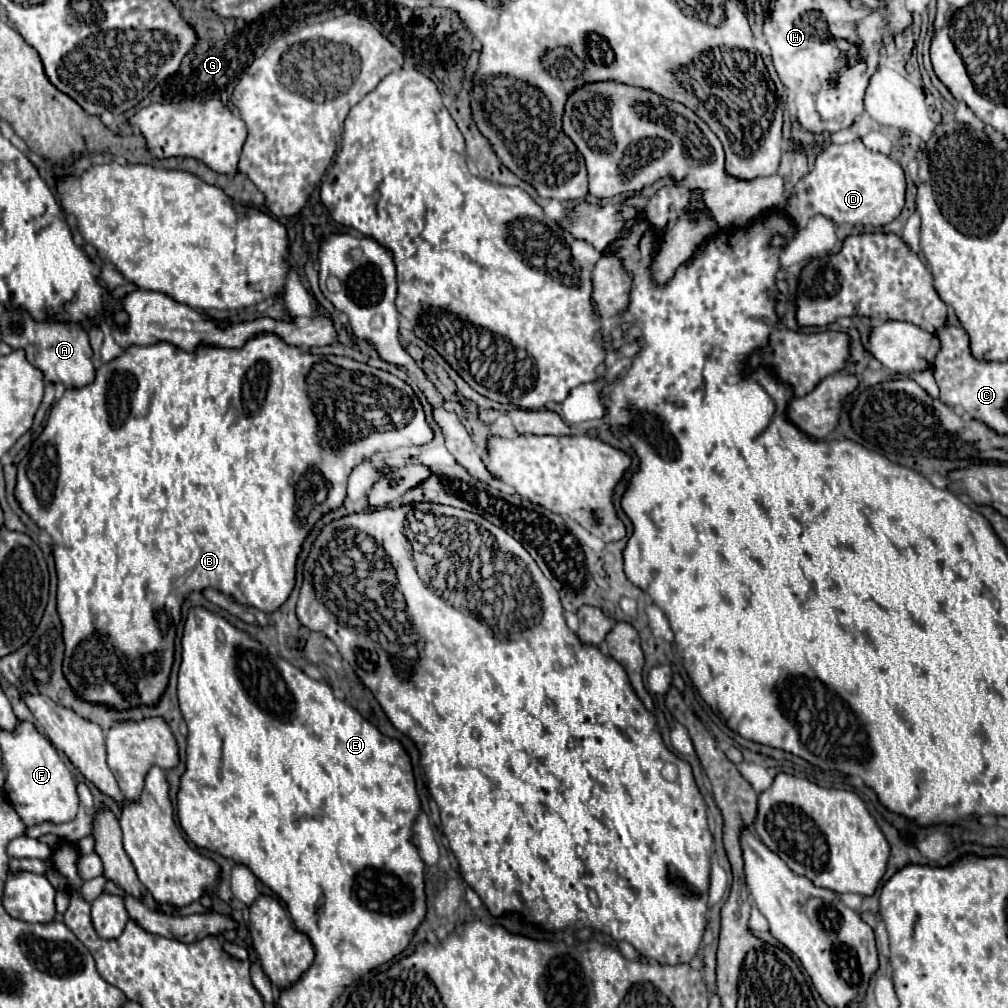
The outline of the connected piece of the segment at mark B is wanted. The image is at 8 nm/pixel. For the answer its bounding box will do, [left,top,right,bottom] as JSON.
[15,333,433,709]

